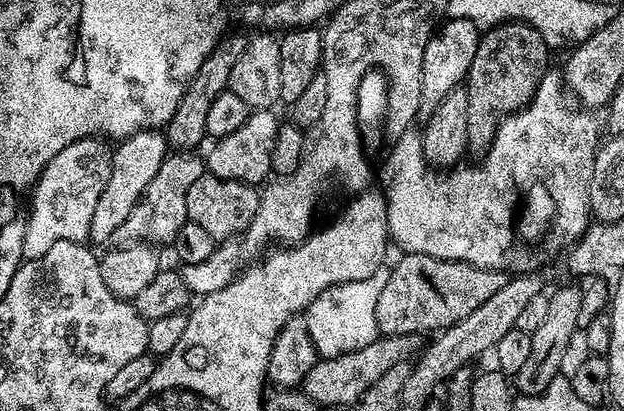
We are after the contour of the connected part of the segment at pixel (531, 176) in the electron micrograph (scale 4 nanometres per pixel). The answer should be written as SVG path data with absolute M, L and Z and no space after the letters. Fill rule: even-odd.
M549 69L527 106L501 122L491 146L483 155L484 170L480 166L461 165L449 169L445 178L440 178L439 169L426 168L421 131L416 128L405 130L395 141L396 147L384 166L388 183L382 187L382 193L388 204L391 241L395 245L397 242L404 254L428 254L432 258L502 270L512 276L539 271L539 266L554 261L560 253L561 257L589 228L592 218L590 176L594 176L594 160L602 142L596 118L592 115L595 113L584 108L572 110L571 105L561 71ZM492 210L528 210L532 222L522 230L508 222L492 226Z

